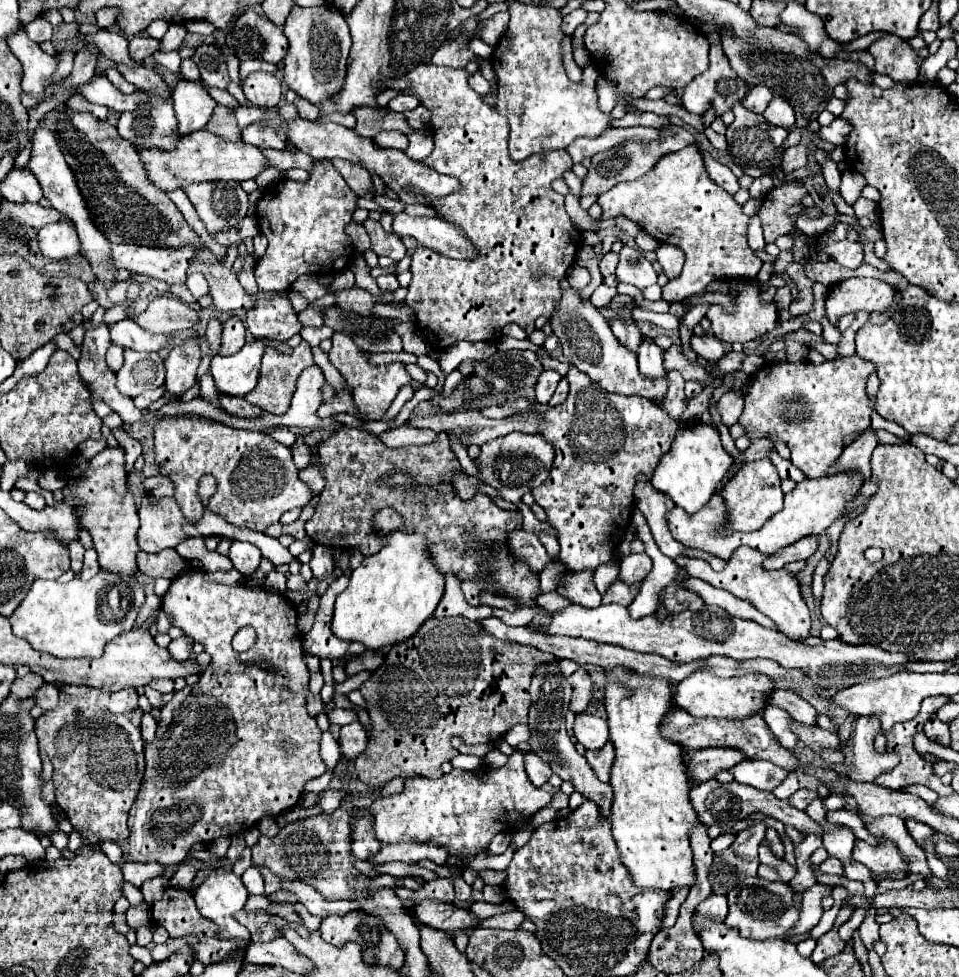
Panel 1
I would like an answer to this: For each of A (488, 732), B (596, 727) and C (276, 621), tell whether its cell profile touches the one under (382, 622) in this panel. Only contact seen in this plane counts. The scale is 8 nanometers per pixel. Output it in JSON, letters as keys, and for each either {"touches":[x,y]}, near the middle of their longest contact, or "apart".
{"A":{"touches":[414,634]},"B":"apart","C":"apart"}

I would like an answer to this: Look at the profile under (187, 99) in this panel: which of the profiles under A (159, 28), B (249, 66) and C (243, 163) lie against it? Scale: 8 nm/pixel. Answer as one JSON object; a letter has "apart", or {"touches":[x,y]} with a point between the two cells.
{"A":"apart","B":"apart","C":{"touches":[189,133]}}

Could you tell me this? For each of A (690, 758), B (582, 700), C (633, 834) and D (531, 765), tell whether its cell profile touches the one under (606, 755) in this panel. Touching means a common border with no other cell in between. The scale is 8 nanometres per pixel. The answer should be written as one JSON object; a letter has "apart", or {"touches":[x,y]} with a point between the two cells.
{"A":"apart","B":"apart","C":{"touches":[614,758]},"D":"apart"}

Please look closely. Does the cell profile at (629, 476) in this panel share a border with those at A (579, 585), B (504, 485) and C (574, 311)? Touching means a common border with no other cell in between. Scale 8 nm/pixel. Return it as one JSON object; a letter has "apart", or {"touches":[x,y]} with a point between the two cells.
{"A":{"touches":[580,571]},"B":{"touches":[552,462]},"C":{"touches":[608,390]}}

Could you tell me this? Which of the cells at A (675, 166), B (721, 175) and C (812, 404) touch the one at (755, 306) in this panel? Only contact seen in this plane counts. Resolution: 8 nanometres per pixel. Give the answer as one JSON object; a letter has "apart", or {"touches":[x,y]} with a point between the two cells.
{"A":{"touches":[740,278]},"B":"apart","C":"apart"}

